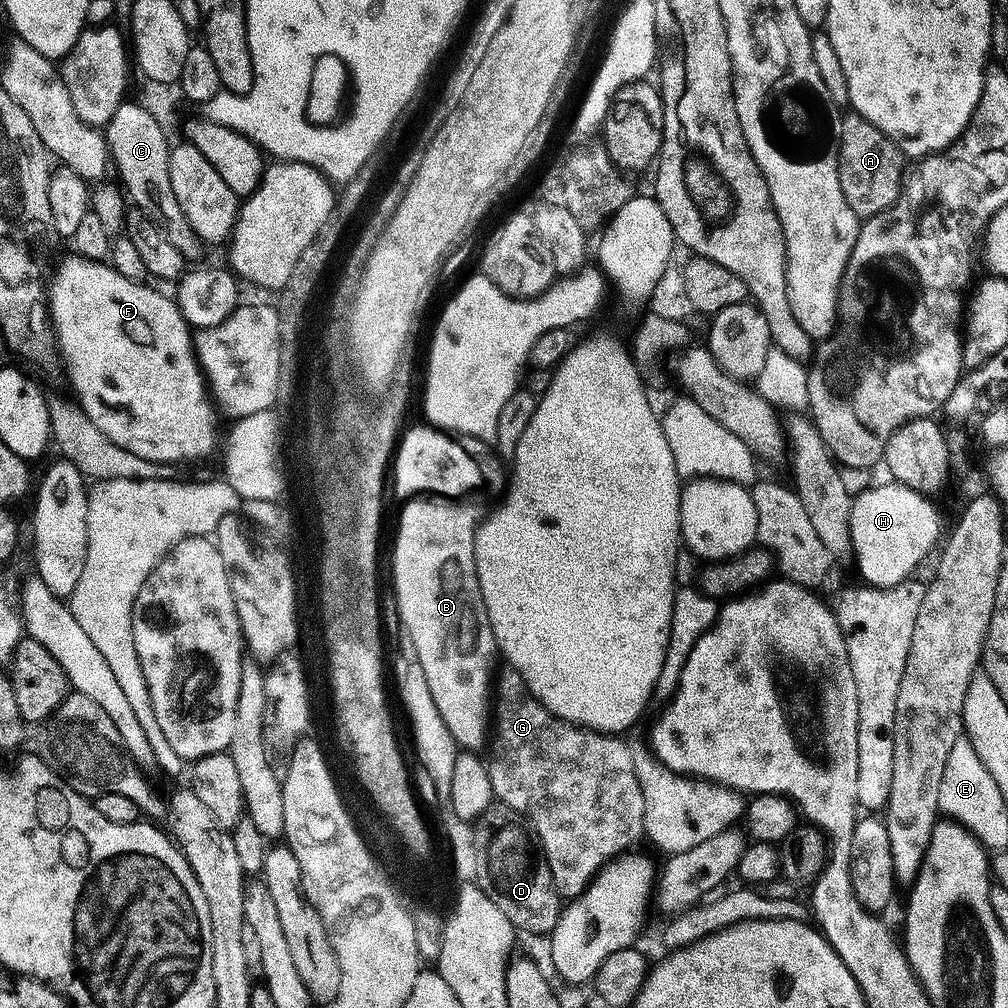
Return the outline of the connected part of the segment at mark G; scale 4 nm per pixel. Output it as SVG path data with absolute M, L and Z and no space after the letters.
M511 666L505 667L501 676L499 673L494 688L494 712L496 745L488 764L493 797L503 807L526 818L531 831L538 837L557 892L565 901L571 902L587 890L603 868L621 854L631 853L635 849L632 847L645 839L646 798L636 773L638 761L620 741L623 739L603 732L589 732L587 728L578 728L547 712L529 694L526 682Z

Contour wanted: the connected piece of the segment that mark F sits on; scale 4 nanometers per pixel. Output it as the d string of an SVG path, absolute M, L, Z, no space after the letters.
M69 254L61 264L60 269L51 277L50 280L50 319L56 336L59 355L68 363L68 376L72 379L72 386L80 395L78 400L79 407L83 408L84 413L110 438L112 444L122 446L122 450L130 450L143 460L149 460L155 464L175 464L184 466L187 460L204 460L207 456L212 456L216 452L216 443L220 440L220 432L216 429L216 408L213 397L210 395L209 385L202 371L199 359L196 354L194 343L194 332L184 320L182 313L176 305L175 299L163 296L160 292L148 288L147 283L135 284L130 282L130 278L122 278L118 270L112 268L111 263L98 260L87 260L75 254Z

